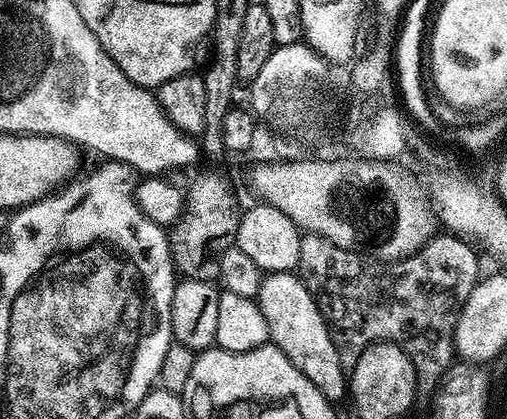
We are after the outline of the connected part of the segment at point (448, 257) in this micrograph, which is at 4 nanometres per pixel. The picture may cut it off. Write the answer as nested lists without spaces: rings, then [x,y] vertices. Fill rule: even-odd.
[[[441,234],[435,239],[427,238],[415,255],[396,259],[393,263],[383,263],[356,251],[342,249],[340,245],[332,245],[332,241],[322,235],[302,235],[297,274],[308,293],[312,293],[320,313],[326,319],[334,344],[338,346],[342,343],[341,348],[346,347],[346,359],[350,359],[350,351],[358,351],[358,347],[395,343],[410,358],[419,388],[434,389],[445,380],[447,371],[456,359],[454,330],[472,289],[480,282],[480,274],[478,275],[479,252],[457,235]]]

